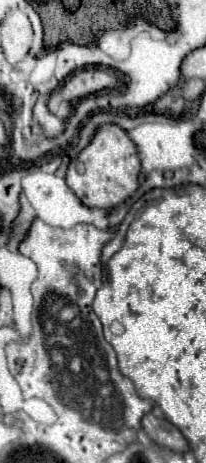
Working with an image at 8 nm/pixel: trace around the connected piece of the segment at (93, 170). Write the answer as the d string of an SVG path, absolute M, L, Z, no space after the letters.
M109 123L97 127L89 145L67 165L67 185L87 207L111 209L137 191L139 171L141 163L135 143L131 143L125 129Z

